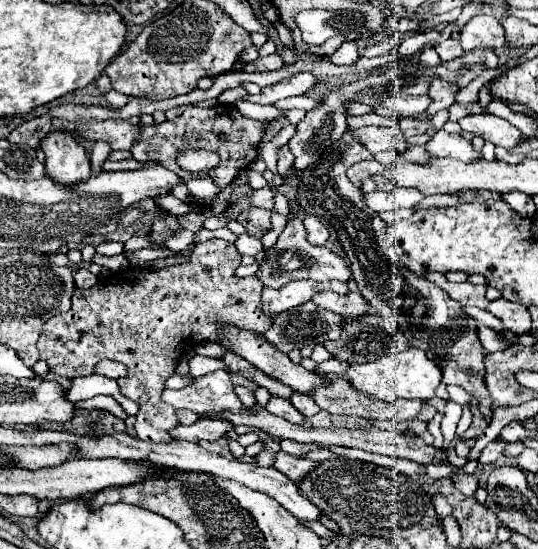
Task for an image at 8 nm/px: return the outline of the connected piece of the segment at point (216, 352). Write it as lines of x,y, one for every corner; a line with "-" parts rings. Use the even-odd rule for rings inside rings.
206,341
202,345
196,347
196,353
198,355
206,355
206,357
222,357
224,351
222,351
222,345
220,343
212,343
212,341

